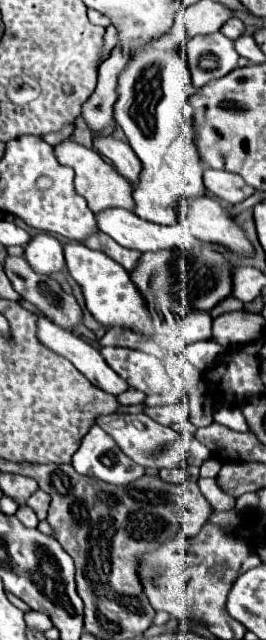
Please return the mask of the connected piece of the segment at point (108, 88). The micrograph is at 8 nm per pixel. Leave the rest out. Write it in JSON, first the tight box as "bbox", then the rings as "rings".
{"bbox":[82,48,128,132],"rings":[[[116,48],[112,50],[112,56],[100,66],[98,86],[92,98],[82,106],[82,116],[92,132],[100,132],[114,120],[114,102],[118,98],[116,80],[120,70],[126,66],[126,62],[128,56],[120,48]]]}

